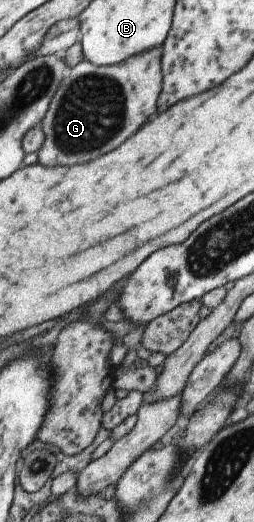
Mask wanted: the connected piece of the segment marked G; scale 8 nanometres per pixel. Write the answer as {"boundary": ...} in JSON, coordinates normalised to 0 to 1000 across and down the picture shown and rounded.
{"boundary":[[[638,86],[445,125],[374,125],[331,113],[268,132],[165,228],[161,239],[177,266],[150,285],[154,312],[177,320],[224,320],[224,316],[264,320],[264,316],[303,316],[303,312],[350,312],[445,289],[453,282],[469,282],[618,213],[618,190],[634,178],[638,151]]]}

